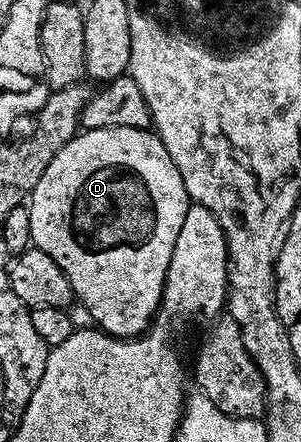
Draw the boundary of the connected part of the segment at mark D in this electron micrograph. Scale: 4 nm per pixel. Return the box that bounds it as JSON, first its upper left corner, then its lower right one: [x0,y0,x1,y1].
[27,127,191,339]

